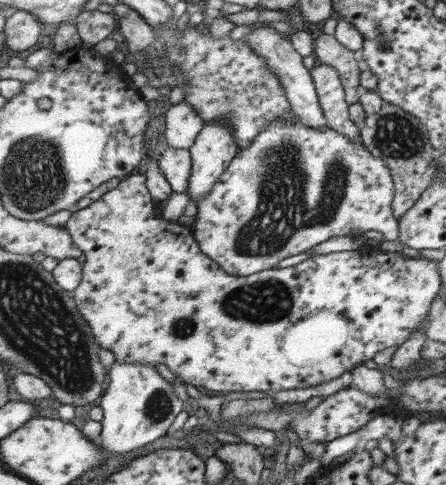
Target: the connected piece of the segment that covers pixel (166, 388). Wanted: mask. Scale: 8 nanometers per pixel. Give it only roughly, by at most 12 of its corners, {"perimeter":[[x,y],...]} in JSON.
{"perimeter":[[119,364],[99,440],[131,453],[190,405],[154,366]]}

